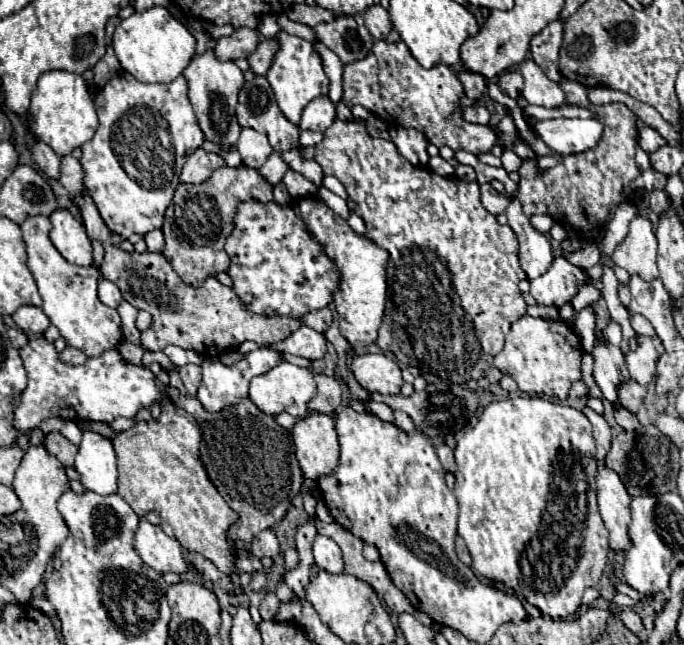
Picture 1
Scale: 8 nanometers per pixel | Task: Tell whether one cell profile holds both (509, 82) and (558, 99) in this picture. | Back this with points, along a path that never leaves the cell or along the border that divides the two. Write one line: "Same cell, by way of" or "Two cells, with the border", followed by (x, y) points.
Two cells, with the border (517, 69), (520, 72), (520, 75), (522, 75), (525, 83), (524, 88), (521, 92), (521, 99)

